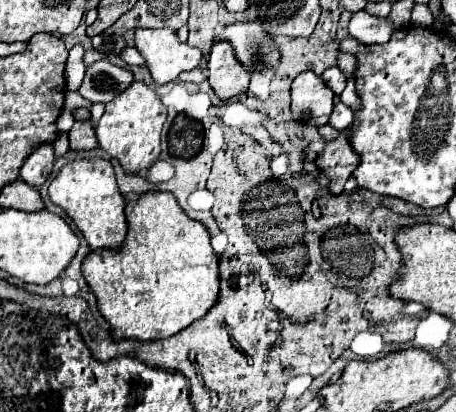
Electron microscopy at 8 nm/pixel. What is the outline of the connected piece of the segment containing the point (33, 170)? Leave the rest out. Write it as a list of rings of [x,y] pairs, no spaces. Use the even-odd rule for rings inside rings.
[[[36,145],[36,149],[32,149],[32,153],[24,159],[24,165],[20,167],[20,179],[32,187],[38,187],[48,179],[52,163],[54,163],[52,145]]]

